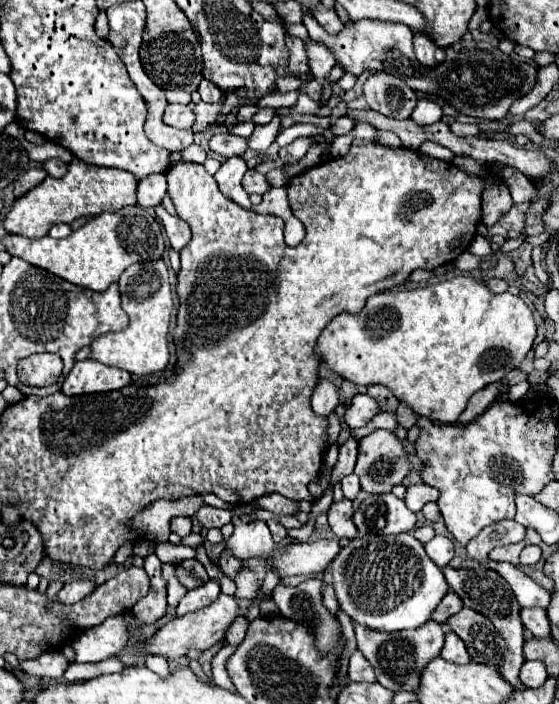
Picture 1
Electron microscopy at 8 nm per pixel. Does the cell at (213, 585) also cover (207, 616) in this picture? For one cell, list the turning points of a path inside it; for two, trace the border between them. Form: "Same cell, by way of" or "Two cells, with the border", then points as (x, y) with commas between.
Two cells, with the border (177, 616), (183, 617), (184, 615), (191, 613), (192, 611), (200, 610), (202, 607), (207, 607), (208, 605), (211, 605), (217, 599)

